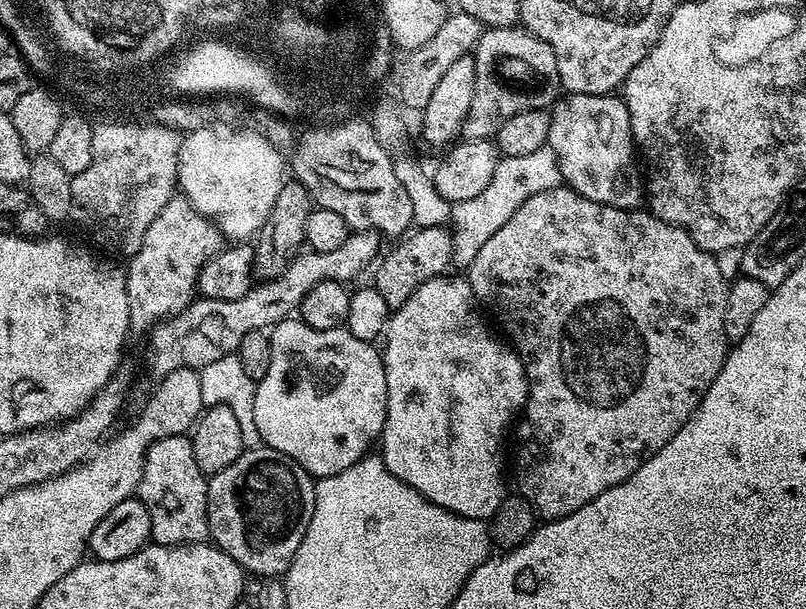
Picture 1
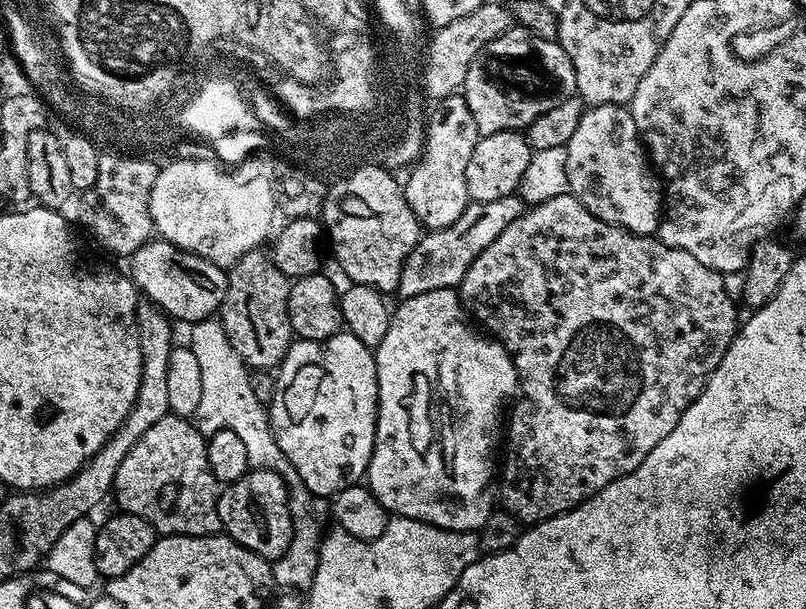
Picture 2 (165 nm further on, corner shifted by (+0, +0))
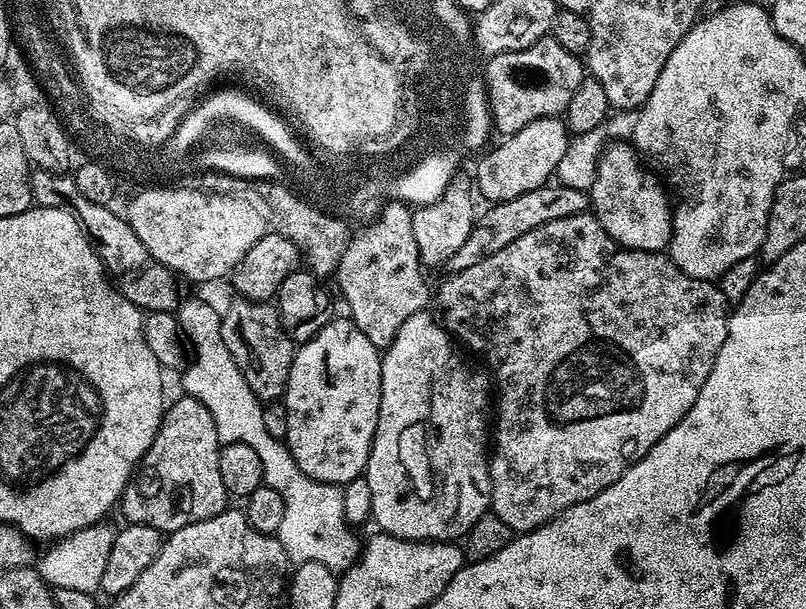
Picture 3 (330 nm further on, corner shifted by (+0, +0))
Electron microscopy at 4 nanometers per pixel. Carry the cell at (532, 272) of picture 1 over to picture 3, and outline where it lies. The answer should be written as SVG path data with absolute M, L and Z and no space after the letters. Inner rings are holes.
M591 211L574 214L570 218L554 218L554 222L546 222L546 226L538 226L534 230L522 234L522 238L514 238L514 242L510 242L510 246L502 246L502 250L498 250L498 254L490 254L486 258L482 258L482 262L474 262L474 266L449 275L447 278L449 280L441 286L440 293L437 296L435 293L434 296L434 304L440 307L438 319L461 345L464 343L470 351L477 352L492 367L493 373L491 372L491 375L494 377L495 387L496 384L500 387L500 405L496 408L496 420L494 416L494 443L490 448L490 471L492 473L492 502L490 510L495 516L502 518L502 522L506 522L506 526L510 526L513 533L516 534L532 532L535 528L549 524L559 512L565 512L567 508L574 506L578 502L586 502L590 498L594 498L602 490L606 490L606 486L618 482L628 467L639 462L686 415L690 410L690 406L694 406L694 402L698 398L706 378L710 378L710 370L714 366L718 350L722 350L722 346L728 340L730 305L713 281L690 278L690 274L678 270L678 266L664 252L643 252L642 250L621 248L620 245L614 242L614 238L610 238L610 234L606 234L606 230L597 222L595 215Z

